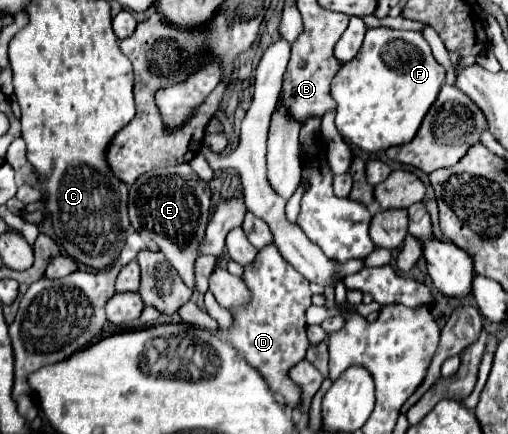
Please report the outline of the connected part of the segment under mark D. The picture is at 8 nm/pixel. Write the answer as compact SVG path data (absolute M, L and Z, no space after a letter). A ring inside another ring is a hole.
M255 260L243 268L243 282L251 290L251 302L247 306L233 308L233 324L219 334L243 354L247 362L253 362L261 370L263 378L271 390L285 400L287 406L301 406L301 388L291 382L289 370L305 358L309 340L305 334L305 312L311 306L309 280L303 278L289 262L285 260Z

